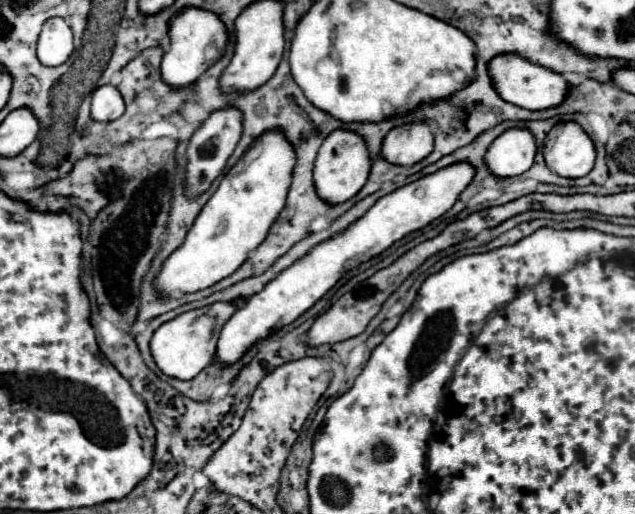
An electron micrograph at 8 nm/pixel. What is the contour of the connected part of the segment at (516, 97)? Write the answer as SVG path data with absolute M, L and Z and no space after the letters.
M496 54L488 62L488 74L494 84L494 90L498 92L502 100L528 108L528 110L544 110L544 108L560 104L570 86L562 74L546 70L544 66L538 66L522 58L520 54Z

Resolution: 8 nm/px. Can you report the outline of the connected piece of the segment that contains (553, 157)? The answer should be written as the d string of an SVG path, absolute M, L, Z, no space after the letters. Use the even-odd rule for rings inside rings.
M574 122L556 124L544 140L546 164L560 176L580 178L594 168L596 148L584 128Z

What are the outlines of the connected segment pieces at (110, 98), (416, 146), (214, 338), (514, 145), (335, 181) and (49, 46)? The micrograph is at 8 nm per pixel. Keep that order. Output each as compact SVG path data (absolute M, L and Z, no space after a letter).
M98 86L92 94L92 118L98 122L110 122L124 114L124 98L116 86Z
M426 120L398 126L386 134L382 156L398 166L412 166L430 154L434 148L434 134Z
M238 296L230 302L214 302L210 306L184 312L170 322L164 322L154 332L154 338L150 342L150 348L152 348L152 354L154 354L158 368L166 376L180 378L180 380L192 380L196 374L200 374L214 360L216 344L218 344L218 338L220 338L224 324L232 318L232 314L236 310L244 308L246 302L248 302L248 298Z
M510 128L502 132L486 152L492 174L518 176L524 174L536 156L536 138L528 128Z
M344 128L334 130L328 136L328 142L320 146L320 152L314 164L314 184L316 184L318 196L330 204L346 202L366 184L370 166L372 166L372 160L364 138L352 130L344 130Z
M64 18L46 20L40 40L38 40L38 58L44 66L60 66L70 58L74 50L72 28Z

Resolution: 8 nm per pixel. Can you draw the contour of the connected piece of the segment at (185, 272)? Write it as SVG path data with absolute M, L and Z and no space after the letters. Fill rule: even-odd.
M280 128L266 130L262 136L258 136L242 158L226 172L218 190L198 214L184 244L164 262L158 278L154 280L156 290L162 296L170 296L176 290L196 292L238 270L250 252L254 252L266 240L266 234L270 232L278 214L284 210L294 166L294 146Z

